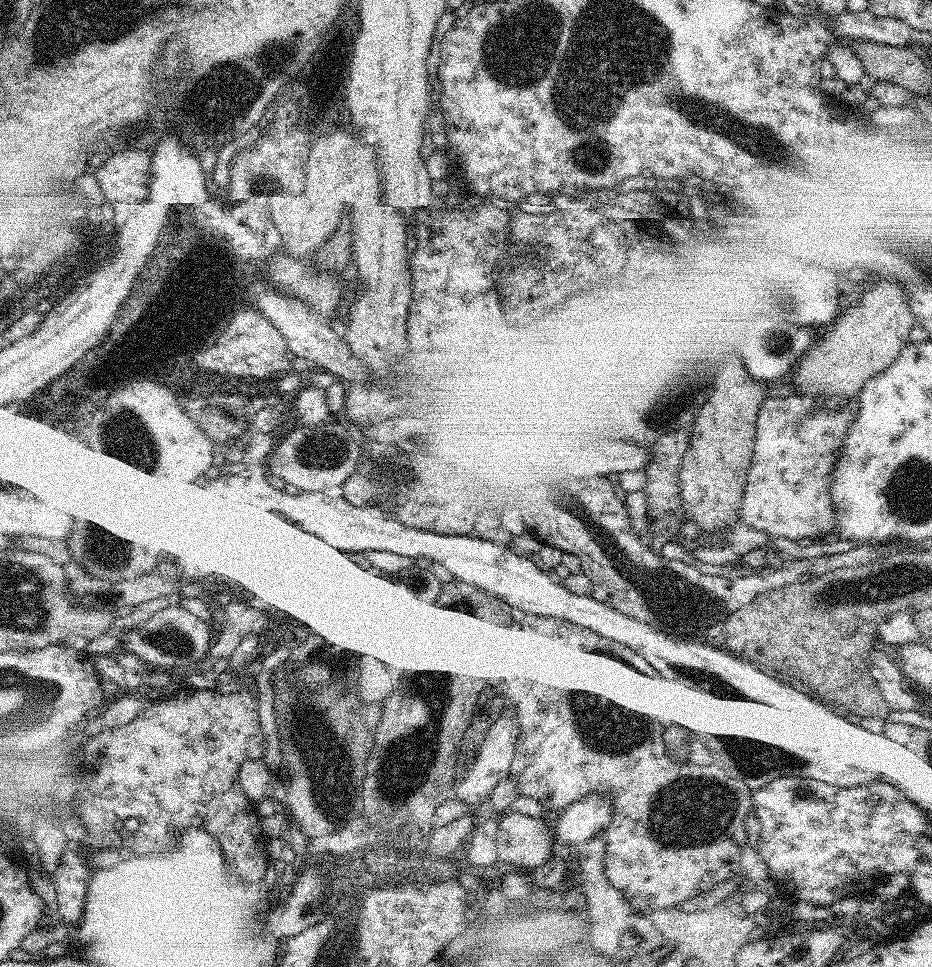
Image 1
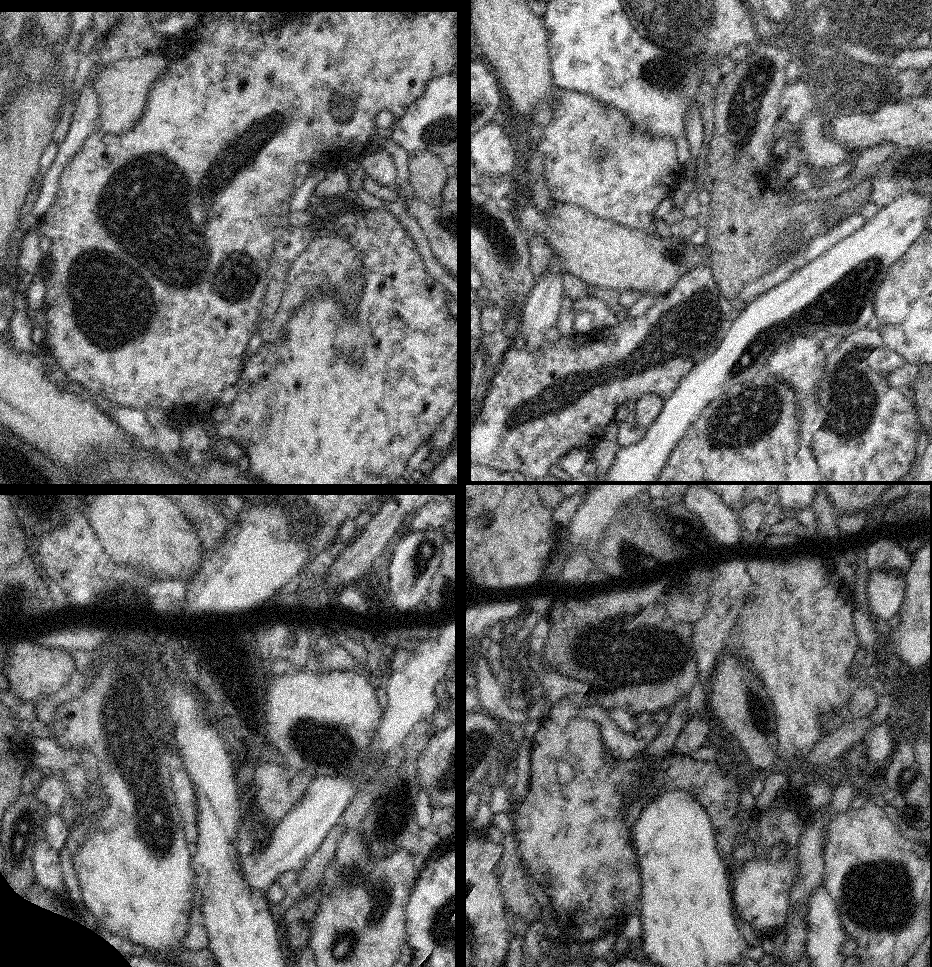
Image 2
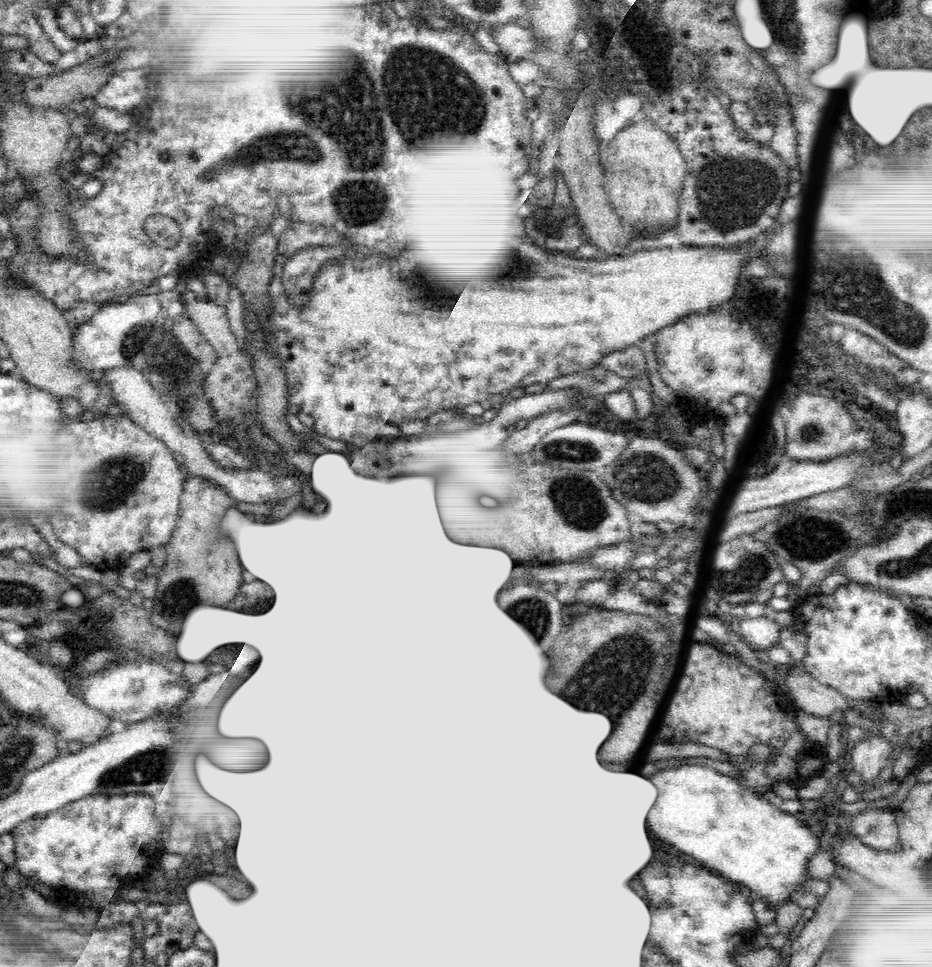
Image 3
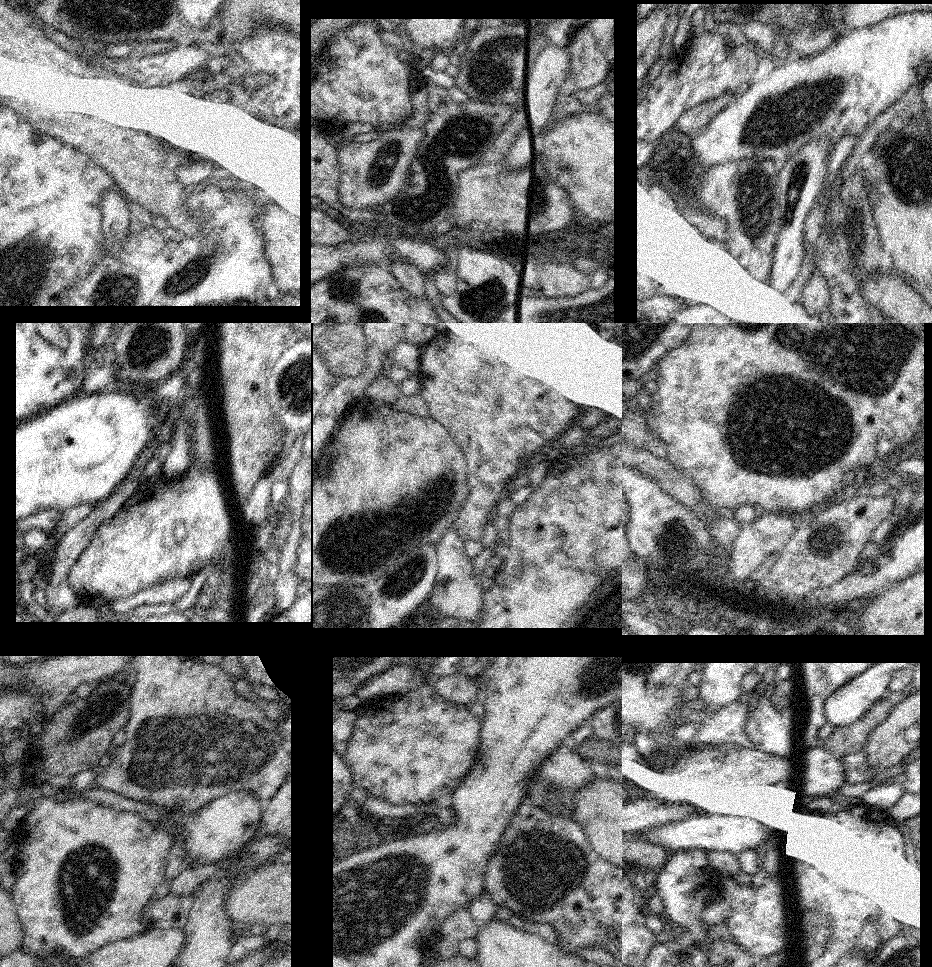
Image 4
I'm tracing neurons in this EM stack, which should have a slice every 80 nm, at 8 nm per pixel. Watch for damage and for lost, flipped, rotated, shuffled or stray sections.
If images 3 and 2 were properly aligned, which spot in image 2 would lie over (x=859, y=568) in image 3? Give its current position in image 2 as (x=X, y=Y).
(x=392, y=884)

